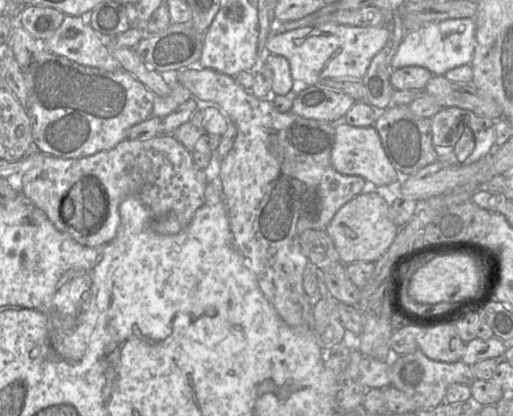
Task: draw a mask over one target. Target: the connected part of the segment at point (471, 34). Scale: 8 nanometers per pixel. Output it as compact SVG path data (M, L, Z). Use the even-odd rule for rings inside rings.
M474 18L445 19L438 23L426 23L415 31L407 33L394 57L394 70L406 66L420 66L433 75L442 76L449 70L470 64L476 47L476 22Z

